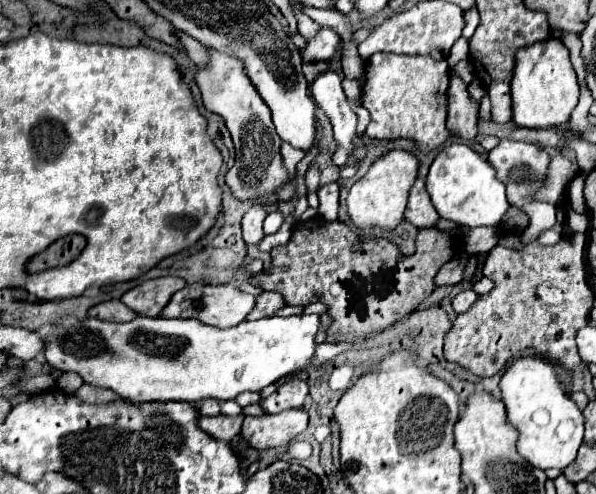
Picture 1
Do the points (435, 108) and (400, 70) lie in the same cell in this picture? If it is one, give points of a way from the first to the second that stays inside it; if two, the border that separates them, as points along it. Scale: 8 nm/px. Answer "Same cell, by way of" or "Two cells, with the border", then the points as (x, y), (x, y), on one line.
Same cell, by way of (418, 85)

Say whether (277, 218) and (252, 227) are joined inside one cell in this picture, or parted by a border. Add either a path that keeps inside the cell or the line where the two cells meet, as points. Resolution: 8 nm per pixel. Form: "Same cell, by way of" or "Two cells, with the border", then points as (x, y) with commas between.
Two cells, with the border (266, 236), (264, 232), (264, 220), (267, 218), (269, 209)

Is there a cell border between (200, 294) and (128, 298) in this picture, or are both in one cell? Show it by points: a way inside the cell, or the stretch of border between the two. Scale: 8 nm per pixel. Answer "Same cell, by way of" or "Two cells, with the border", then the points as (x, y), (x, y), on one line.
Two cells, with the border (159, 316), (165, 305), (169, 304), (171, 297), (177, 291), (184, 289), (185, 285), (188, 285)

